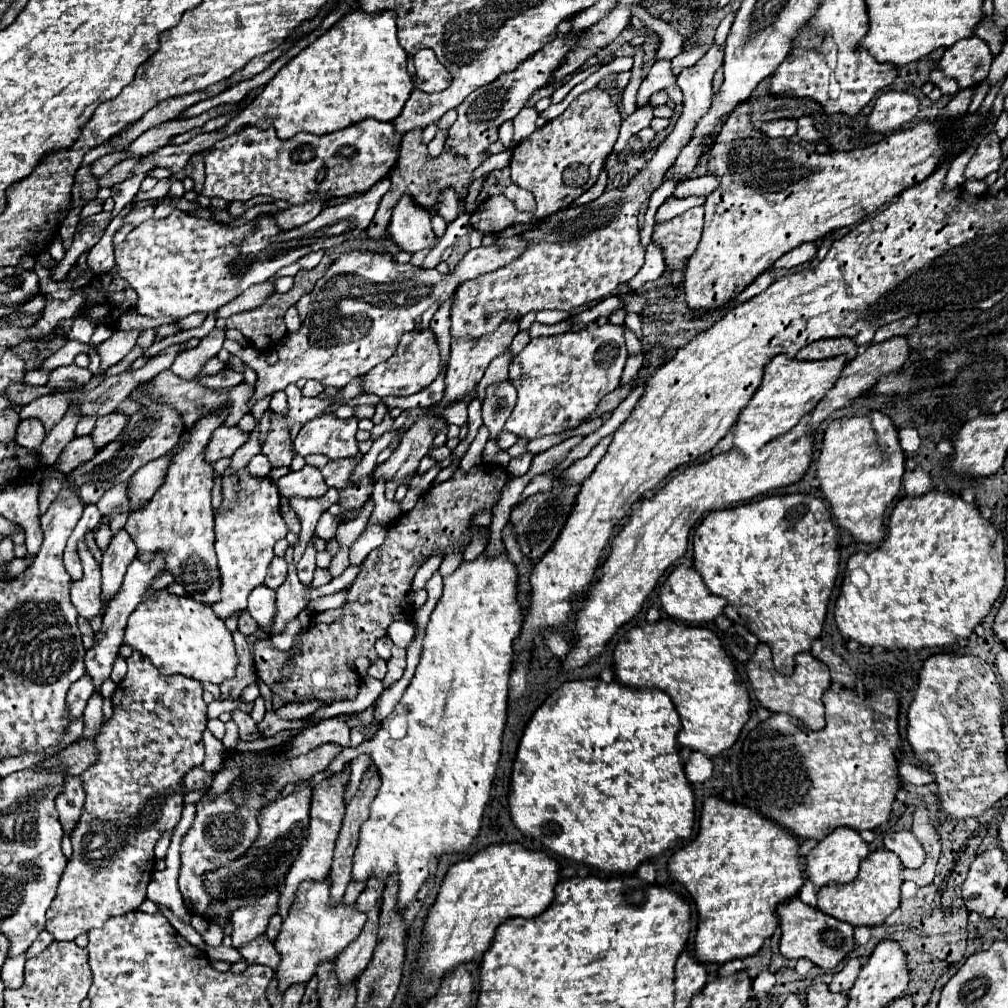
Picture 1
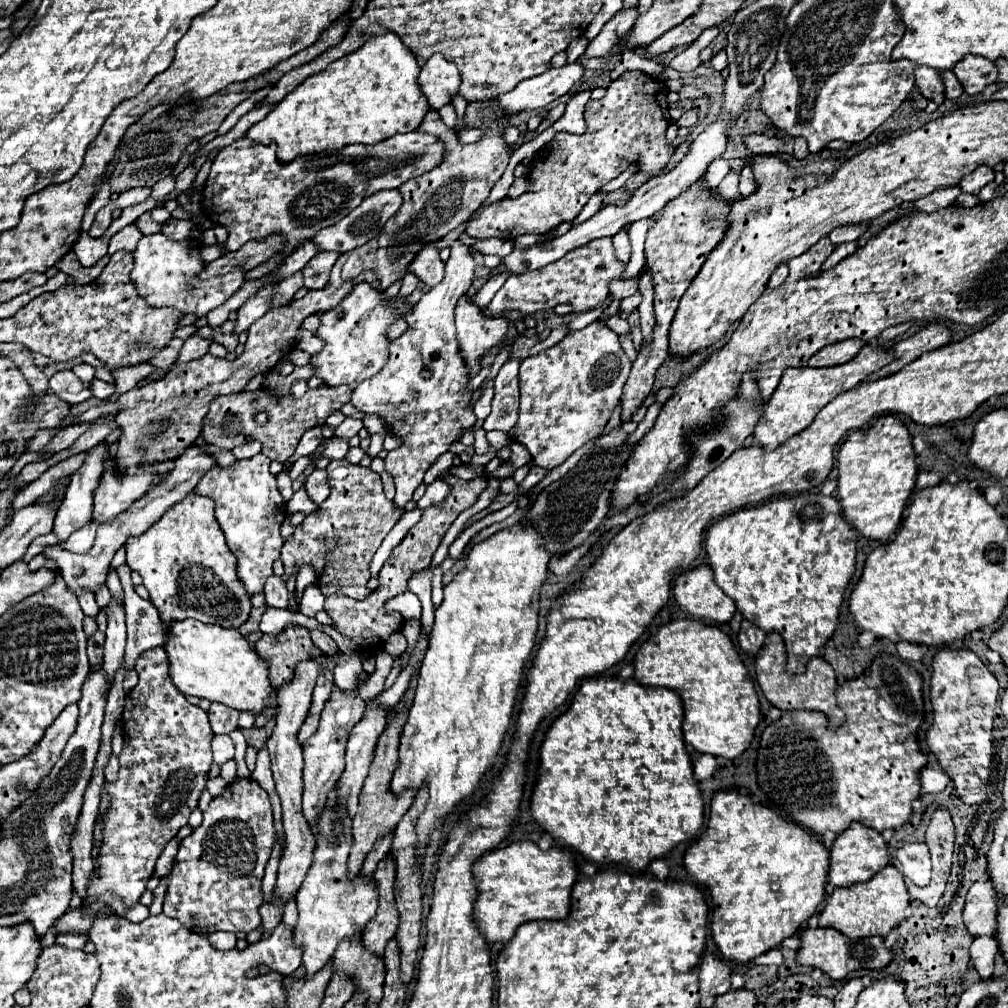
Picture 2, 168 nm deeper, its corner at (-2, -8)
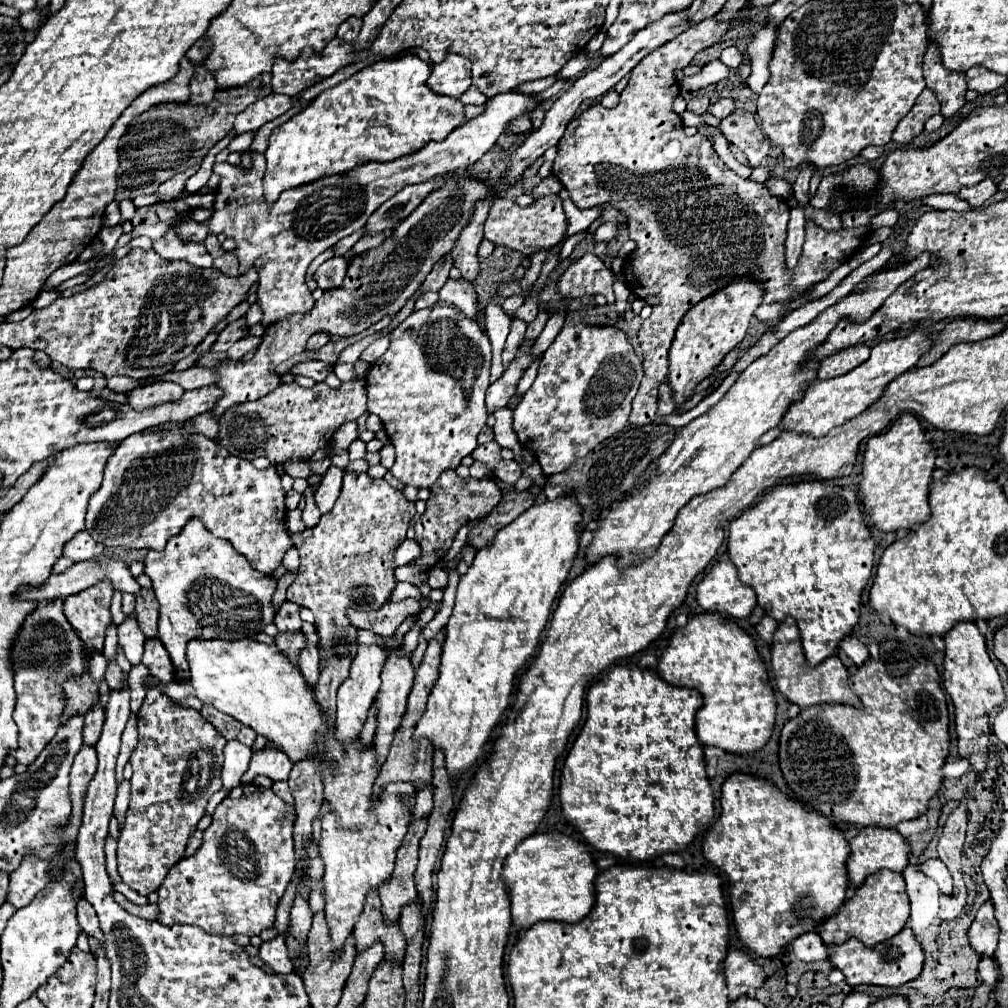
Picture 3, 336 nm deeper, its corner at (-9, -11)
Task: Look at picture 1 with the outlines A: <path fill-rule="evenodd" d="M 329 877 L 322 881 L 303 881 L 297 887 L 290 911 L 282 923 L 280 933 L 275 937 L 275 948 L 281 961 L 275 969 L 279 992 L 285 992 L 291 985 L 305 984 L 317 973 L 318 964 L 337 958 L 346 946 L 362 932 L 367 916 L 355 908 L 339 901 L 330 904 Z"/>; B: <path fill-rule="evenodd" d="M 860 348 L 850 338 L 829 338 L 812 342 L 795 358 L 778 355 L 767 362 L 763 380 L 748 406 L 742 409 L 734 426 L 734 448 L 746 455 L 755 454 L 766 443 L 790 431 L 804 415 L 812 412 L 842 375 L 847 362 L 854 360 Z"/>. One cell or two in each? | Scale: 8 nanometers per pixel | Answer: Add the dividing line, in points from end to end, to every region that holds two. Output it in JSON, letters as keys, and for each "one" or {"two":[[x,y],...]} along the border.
{"A":"one","B":{"two":[[795,358],[799,360],[818,360],[841,354],[847,361]]}}

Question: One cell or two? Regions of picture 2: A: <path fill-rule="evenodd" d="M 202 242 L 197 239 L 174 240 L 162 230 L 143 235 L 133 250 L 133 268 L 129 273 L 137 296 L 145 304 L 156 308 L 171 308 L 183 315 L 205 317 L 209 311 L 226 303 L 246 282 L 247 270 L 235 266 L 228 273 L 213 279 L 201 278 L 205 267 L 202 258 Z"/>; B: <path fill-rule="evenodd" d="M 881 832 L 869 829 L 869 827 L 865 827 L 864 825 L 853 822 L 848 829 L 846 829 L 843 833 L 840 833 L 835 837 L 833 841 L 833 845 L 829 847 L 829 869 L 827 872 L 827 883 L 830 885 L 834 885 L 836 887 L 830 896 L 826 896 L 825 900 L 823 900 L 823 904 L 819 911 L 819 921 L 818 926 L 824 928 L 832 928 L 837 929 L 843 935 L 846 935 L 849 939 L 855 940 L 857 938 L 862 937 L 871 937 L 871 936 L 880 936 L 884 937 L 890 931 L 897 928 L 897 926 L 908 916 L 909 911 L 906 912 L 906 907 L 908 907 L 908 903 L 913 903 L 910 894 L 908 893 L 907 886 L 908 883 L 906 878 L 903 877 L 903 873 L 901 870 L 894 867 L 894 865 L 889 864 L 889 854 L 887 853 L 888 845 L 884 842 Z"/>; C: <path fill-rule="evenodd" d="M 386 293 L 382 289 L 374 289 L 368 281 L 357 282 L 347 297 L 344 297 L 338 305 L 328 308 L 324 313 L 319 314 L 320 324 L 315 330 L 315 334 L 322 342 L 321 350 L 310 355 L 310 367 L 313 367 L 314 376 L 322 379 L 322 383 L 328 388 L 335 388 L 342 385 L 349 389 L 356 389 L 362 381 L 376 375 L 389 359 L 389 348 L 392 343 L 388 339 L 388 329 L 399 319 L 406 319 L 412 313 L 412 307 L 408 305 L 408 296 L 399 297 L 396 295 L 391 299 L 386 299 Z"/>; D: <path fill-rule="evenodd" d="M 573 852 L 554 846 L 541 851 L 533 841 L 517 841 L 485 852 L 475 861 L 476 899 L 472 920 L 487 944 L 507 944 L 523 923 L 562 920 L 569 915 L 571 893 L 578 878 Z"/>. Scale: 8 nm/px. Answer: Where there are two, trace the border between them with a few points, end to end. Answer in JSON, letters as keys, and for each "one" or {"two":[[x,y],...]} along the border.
{"A":"one","B":{"two":[[889,864],[883,866],[864,882],[836,887]]},"C":"one","D":"one"}

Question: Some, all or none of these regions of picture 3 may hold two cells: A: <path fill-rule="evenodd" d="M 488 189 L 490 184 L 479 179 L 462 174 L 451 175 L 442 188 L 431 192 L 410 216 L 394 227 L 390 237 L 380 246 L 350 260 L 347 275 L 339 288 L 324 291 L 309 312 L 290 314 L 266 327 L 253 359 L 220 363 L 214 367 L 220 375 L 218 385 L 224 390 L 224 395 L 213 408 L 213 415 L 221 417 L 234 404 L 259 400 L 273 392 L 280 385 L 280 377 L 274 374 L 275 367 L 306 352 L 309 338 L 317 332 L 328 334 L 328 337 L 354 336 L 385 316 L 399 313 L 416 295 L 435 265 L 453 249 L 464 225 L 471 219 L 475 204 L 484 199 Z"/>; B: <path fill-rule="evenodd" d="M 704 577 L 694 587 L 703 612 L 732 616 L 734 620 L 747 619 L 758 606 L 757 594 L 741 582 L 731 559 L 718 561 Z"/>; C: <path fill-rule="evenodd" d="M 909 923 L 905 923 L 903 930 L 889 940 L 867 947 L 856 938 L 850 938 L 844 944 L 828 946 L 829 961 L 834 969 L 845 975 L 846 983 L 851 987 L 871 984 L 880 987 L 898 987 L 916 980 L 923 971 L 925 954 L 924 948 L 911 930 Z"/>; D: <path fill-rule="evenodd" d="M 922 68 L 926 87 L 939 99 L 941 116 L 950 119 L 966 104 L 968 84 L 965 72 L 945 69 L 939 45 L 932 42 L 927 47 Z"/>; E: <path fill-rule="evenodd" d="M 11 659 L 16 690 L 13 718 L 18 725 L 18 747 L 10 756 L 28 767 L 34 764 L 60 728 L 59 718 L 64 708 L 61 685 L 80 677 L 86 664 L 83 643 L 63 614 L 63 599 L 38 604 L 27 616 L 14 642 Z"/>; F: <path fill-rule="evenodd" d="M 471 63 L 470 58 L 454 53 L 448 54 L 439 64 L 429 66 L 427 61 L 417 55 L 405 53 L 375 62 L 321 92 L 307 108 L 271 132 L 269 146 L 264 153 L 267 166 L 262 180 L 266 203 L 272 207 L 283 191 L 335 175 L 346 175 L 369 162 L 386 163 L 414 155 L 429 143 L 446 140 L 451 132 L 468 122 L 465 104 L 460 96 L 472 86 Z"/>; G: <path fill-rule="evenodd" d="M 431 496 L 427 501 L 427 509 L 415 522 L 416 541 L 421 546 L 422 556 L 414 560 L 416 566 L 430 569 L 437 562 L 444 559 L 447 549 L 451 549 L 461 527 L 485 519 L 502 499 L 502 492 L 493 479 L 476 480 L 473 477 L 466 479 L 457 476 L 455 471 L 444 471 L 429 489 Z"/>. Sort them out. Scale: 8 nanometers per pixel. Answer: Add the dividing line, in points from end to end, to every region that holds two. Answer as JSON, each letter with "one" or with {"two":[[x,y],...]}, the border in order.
{"A":"one","B":"one","C":"one","D":"one","E":"one","F":{"two":[[431,66],[430,73],[426,79],[426,85],[432,91],[439,94],[459,98]]},"G":"one"}

